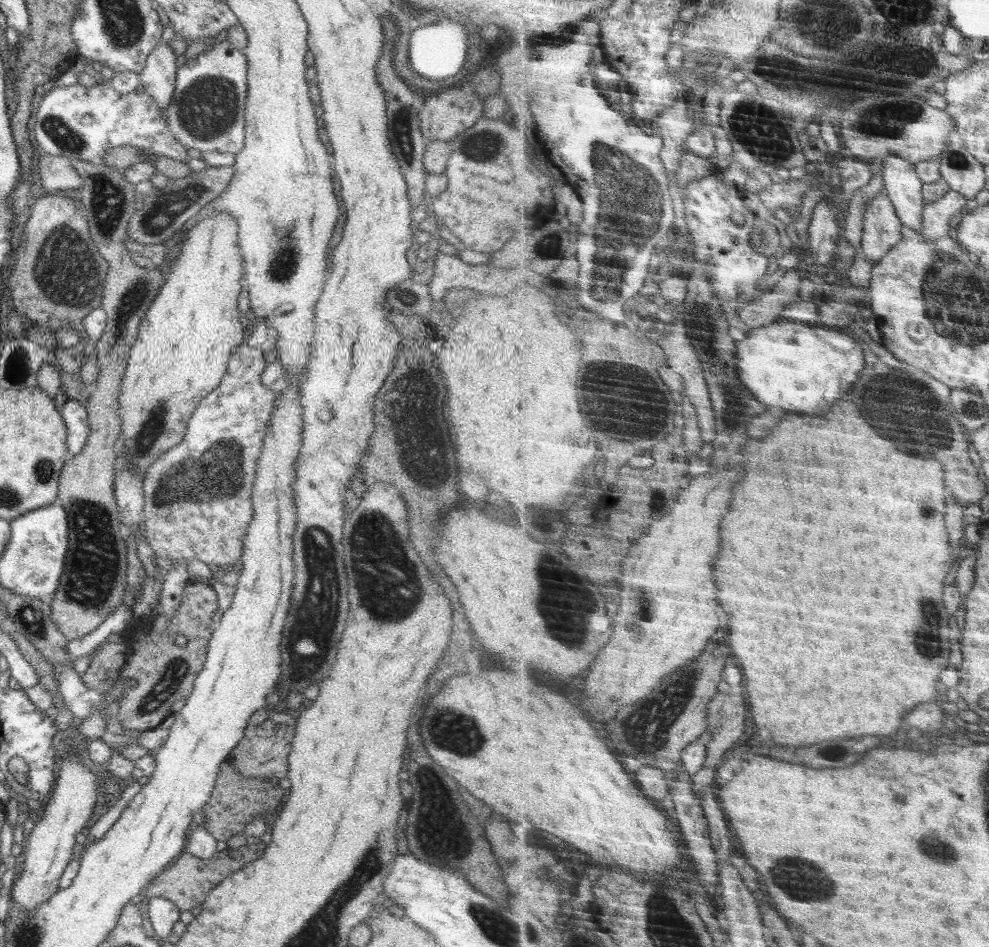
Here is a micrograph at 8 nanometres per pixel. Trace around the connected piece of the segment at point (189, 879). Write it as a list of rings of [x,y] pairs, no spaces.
[[[263,841],[256,844],[247,843],[236,849],[227,848],[223,851],[216,851],[215,855],[210,858],[200,858],[183,850],[172,866],[164,867],[164,870],[147,884],[142,896],[164,897],[165,899],[170,899],[180,911],[192,910],[192,908],[203,904],[208,893],[222,879],[236,872],[242,865],[260,858],[265,848],[266,844]]]

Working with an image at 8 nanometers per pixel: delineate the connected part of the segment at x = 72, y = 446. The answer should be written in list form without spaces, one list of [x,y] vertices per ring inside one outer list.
[[[76,399],[66,400],[61,412],[67,428],[66,444],[71,456],[75,456],[86,445],[88,432],[87,408],[83,401]]]

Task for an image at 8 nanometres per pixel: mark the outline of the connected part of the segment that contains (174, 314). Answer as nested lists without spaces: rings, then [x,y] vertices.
[[[220,212],[216,216],[208,216],[206,220],[195,220],[189,224],[189,230],[184,238],[181,252],[178,255],[178,260],[168,261],[164,265],[166,270],[166,280],[164,280],[164,286],[160,288],[160,294],[152,300],[152,306],[146,310],[142,322],[138,328],[138,336],[136,342],[132,344],[131,351],[129,352],[129,359],[127,360],[126,372],[124,378],[122,378],[122,386],[120,387],[120,408],[119,408],[119,420],[122,428],[120,443],[121,447],[124,448],[125,462],[127,466],[131,467],[139,480],[146,478],[148,474],[148,468],[160,458],[164,456],[164,452],[168,452],[170,448],[168,446],[176,446],[180,444],[180,440],[184,438],[186,434],[186,426],[188,426],[188,420],[192,416],[192,412],[198,408],[200,400],[204,400],[222,380],[222,376],[226,374],[230,355],[234,348],[239,344],[246,341],[249,320],[243,316],[242,312],[238,309],[238,296],[242,292],[242,286],[240,285],[240,279],[243,273],[243,263],[241,256],[241,249],[238,244],[238,224],[236,220],[228,214],[228,212]]]

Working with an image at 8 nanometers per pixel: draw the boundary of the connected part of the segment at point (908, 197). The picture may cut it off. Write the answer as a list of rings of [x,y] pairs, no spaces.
[[[896,153],[880,163],[879,168],[903,224],[922,231],[926,211],[925,182],[916,171],[916,163]]]

